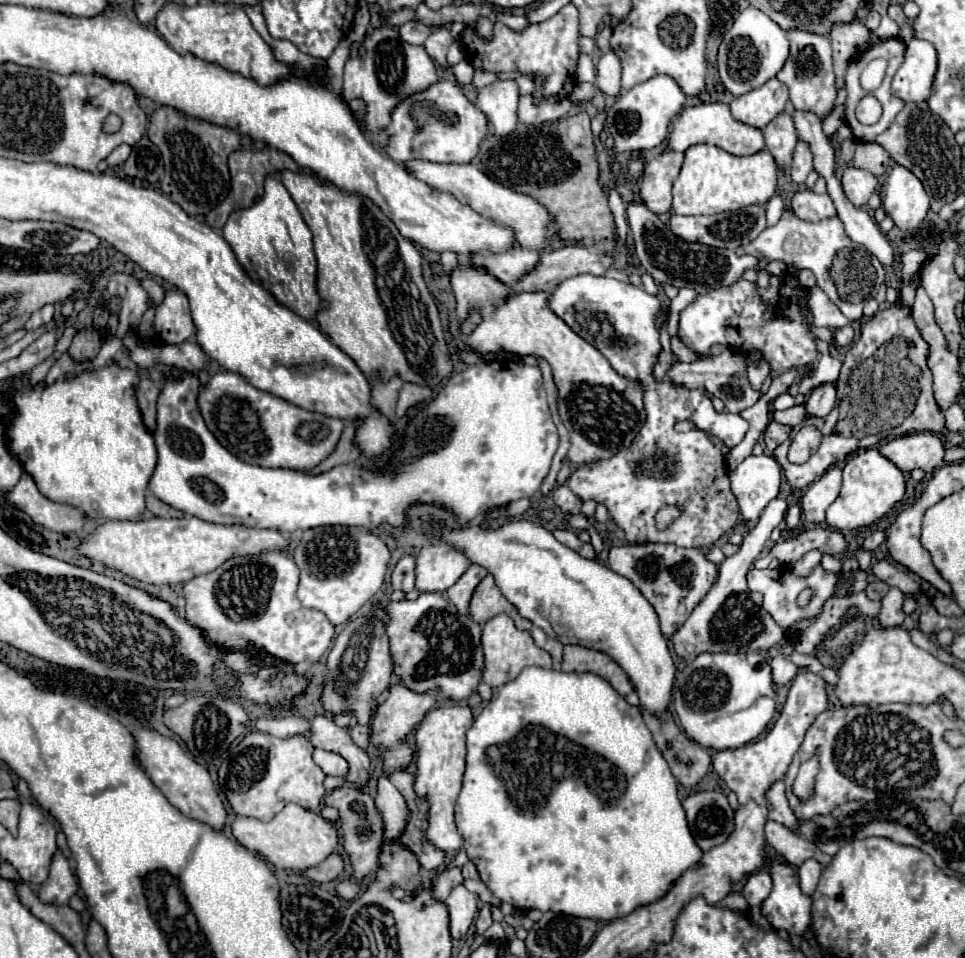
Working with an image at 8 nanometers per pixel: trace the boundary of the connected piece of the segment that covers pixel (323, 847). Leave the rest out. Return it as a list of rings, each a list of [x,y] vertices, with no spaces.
[[[297,803],[285,805],[283,811],[279,811],[271,821],[259,821],[253,817],[237,817],[233,821],[233,835],[243,847],[259,853],[273,867],[293,869],[293,871],[305,871],[309,867],[319,865],[339,847],[339,833],[335,823],[323,819],[315,811],[303,809]]]

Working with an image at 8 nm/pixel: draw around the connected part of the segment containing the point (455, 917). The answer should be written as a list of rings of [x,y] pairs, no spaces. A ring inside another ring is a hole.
[[[457,885],[451,895],[445,899],[447,907],[449,907],[449,931],[451,937],[457,941],[461,937],[467,935],[477,911],[479,911],[479,897],[471,891],[465,889],[465,885]]]

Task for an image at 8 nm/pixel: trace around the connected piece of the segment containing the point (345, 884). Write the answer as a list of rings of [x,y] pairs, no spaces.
[[[341,881],[337,885],[337,893],[343,897],[343,899],[353,899],[357,893],[359,893],[359,885],[355,881]]]

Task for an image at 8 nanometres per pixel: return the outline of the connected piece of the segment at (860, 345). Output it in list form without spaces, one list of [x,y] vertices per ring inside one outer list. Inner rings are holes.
[[[891,305],[891,307],[875,313],[875,315],[861,327],[861,337],[859,337],[859,341],[847,351],[841,369],[855,369],[861,361],[865,361],[865,357],[871,357],[871,355],[873,355],[873,349],[877,349],[879,345],[883,345],[887,339],[893,339],[893,337],[907,337],[907,339],[913,343],[913,347],[911,347],[911,361],[913,361],[915,365],[919,365],[921,371],[923,371],[923,377],[919,379],[919,383],[931,383],[931,371],[929,371],[929,367],[925,365],[925,363],[927,363],[927,355],[929,355],[929,347],[921,347],[919,329],[917,329],[917,325],[915,325],[915,321],[913,321],[913,315],[911,315],[911,309],[909,309],[907,305],[901,305],[901,307],[899,307],[899,305]]]

